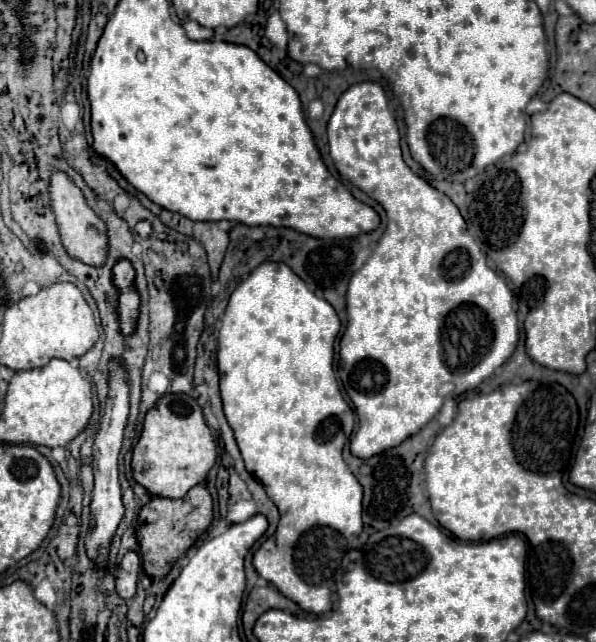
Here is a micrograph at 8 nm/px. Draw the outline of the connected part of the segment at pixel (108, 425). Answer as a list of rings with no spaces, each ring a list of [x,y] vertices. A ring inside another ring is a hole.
[[[111,359],[109,361],[109,395],[105,401],[105,413],[101,419],[101,427],[97,431],[95,443],[93,443],[93,475],[95,475],[95,489],[93,489],[93,501],[91,501],[91,527],[87,535],[87,555],[97,563],[103,565],[105,561],[99,561],[99,547],[103,547],[103,553],[107,553],[107,547],[115,535],[115,529],[123,517],[123,503],[121,503],[121,489],[117,479],[117,457],[123,443],[123,429],[129,417],[129,379],[123,359]]]

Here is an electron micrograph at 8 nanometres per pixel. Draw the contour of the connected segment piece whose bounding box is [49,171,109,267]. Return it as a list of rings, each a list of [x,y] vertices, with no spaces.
[[[59,171],[53,173],[49,193],[51,193],[51,205],[53,205],[53,213],[59,225],[59,235],[65,251],[73,259],[79,259],[81,263],[87,263],[91,267],[103,267],[107,263],[107,253],[109,253],[105,221],[95,215],[95,211],[85,203],[81,189],[75,183],[71,183],[71,179],[65,173]]]

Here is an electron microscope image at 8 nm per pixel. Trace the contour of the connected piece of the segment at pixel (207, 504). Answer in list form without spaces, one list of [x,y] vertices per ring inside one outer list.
[[[195,485],[185,497],[175,501],[165,497],[151,497],[151,501],[143,505],[137,517],[137,531],[135,531],[145,575],[151,579],[165,577],[171,571],[173,563],[211,525],[211,519],[213,519],[213,501],[209,491],[203,485]]]

